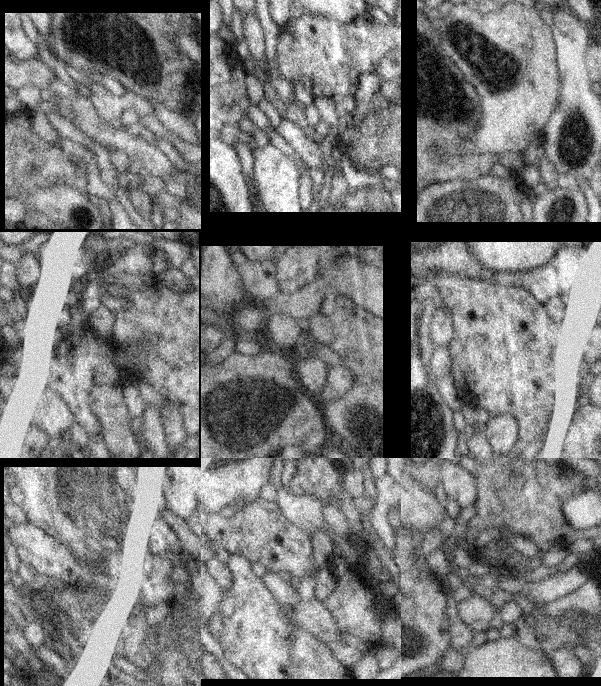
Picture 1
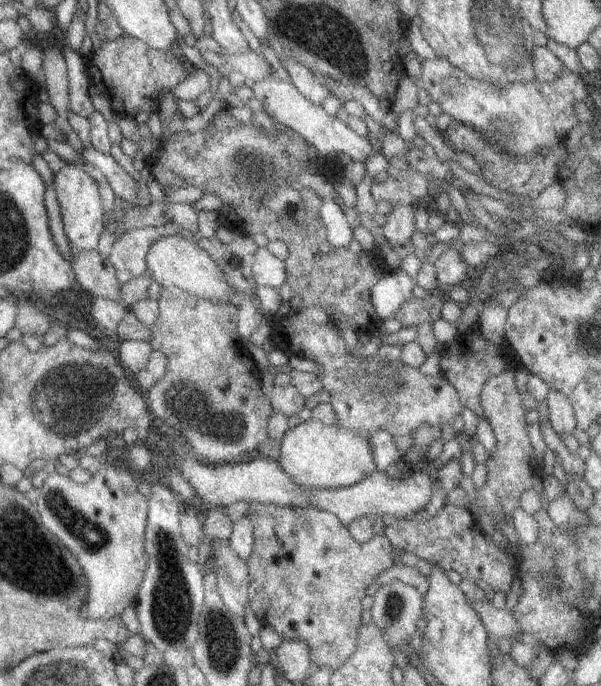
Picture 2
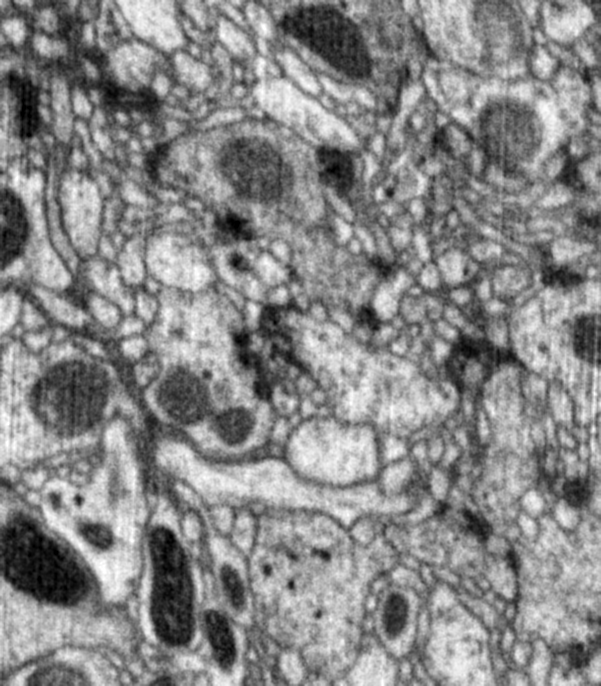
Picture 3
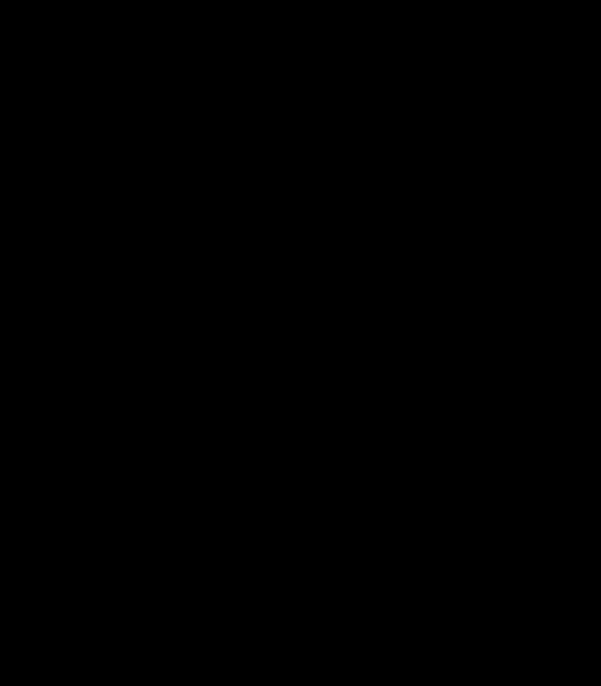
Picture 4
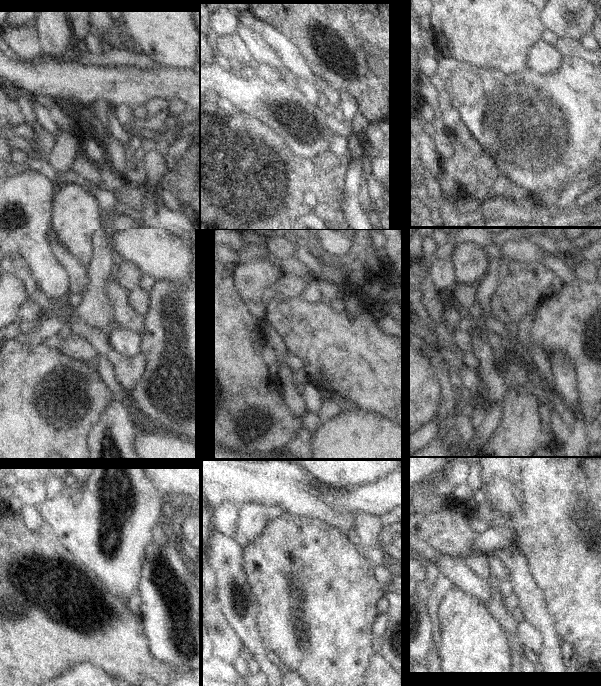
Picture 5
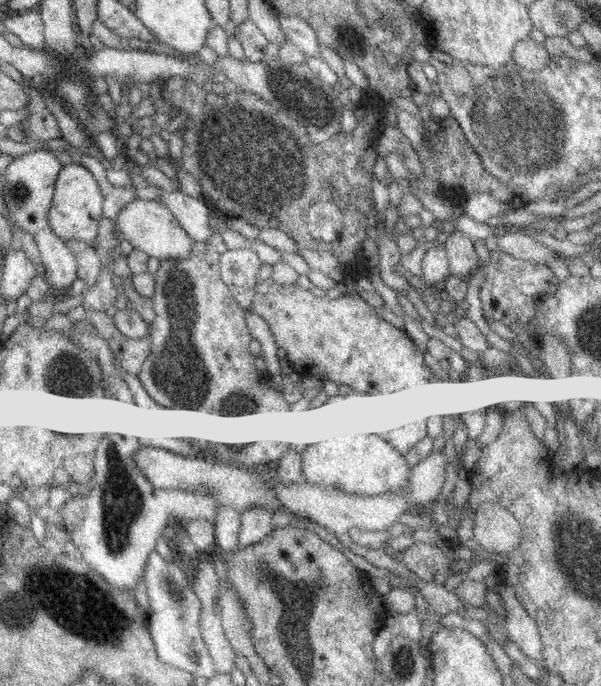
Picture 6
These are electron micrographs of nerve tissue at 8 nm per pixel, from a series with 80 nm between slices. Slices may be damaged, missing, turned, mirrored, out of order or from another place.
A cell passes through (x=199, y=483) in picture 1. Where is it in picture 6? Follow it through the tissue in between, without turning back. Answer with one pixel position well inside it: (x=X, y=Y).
(x=555, y=14)

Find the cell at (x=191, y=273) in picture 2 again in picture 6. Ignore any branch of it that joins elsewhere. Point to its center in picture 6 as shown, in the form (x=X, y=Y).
(x=146, y=225)

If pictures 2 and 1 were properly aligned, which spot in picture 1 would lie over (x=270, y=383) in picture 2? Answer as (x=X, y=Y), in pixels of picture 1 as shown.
(x=457, y=598)

